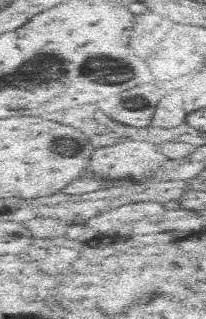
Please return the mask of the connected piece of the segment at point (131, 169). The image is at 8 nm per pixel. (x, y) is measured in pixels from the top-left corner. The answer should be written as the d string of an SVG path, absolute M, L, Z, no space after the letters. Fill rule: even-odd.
M124 142L113 144L108 147L94 148L94 153L90 157L89 167L97 175L101 182L111 182L121 180L121 185L126 185L129 179L143 179L150 171L162 167L167 159L160 155L152 142Z

